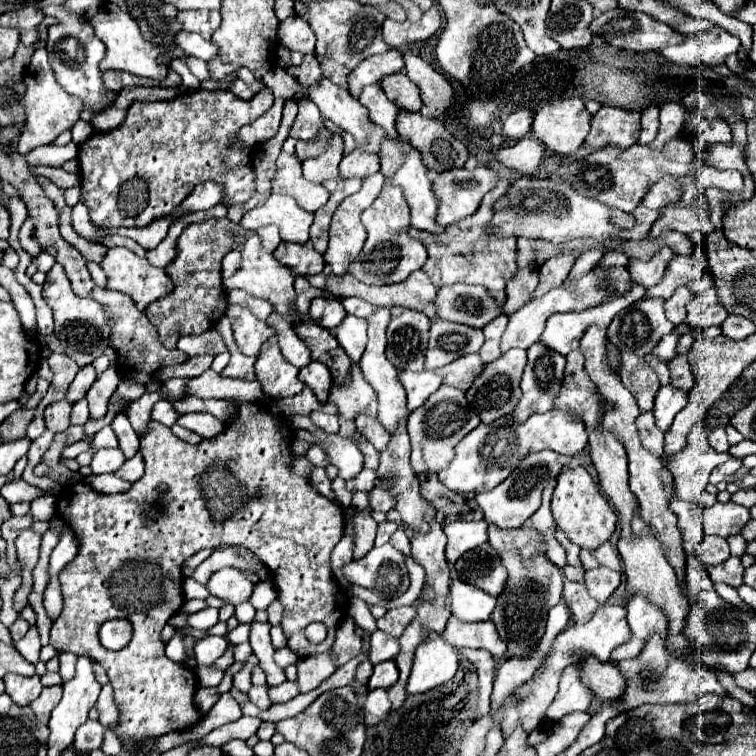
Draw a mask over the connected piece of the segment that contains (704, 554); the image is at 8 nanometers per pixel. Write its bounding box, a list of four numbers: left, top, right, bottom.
[697,537,729,565]

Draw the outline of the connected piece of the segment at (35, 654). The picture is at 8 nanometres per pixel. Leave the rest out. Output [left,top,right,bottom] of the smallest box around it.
[13,627,41,663]

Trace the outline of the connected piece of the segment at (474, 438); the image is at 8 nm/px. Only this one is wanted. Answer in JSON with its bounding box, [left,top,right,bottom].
[439,409,587,493]

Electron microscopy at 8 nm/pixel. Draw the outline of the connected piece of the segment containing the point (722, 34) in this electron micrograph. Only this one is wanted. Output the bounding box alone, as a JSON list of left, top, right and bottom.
[659,27,741,67]

